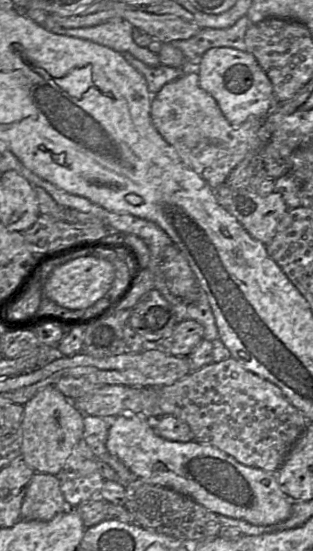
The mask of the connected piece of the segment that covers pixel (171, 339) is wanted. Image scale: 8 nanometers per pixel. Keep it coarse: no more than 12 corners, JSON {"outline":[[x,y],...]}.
{"outline":[[194,320],[179,321],[159,347],[188,357],[204,339]]}

